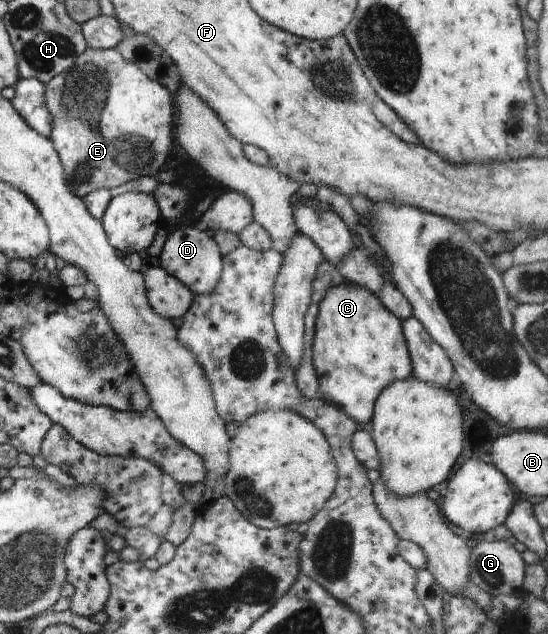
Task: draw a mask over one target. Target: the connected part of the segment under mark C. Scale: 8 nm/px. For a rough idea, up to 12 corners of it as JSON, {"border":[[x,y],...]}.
{"border":[[351,283],[319,302],[313,365],[358,426],[412,375],[401,321]]}

